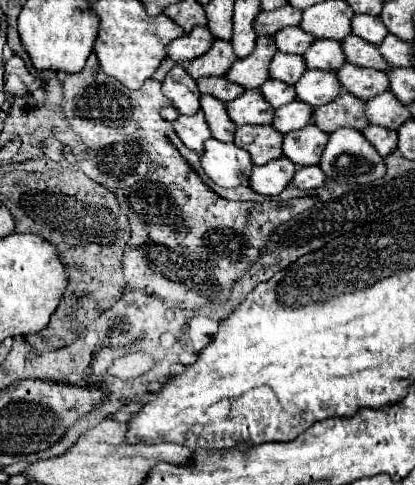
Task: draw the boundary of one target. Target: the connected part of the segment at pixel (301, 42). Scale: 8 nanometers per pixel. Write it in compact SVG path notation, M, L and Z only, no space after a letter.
M287 27L277 31L273 35L273 41L277 45L277 51L301 55L315 41L315 37L309 37L309 33L305 33L301 27Z

